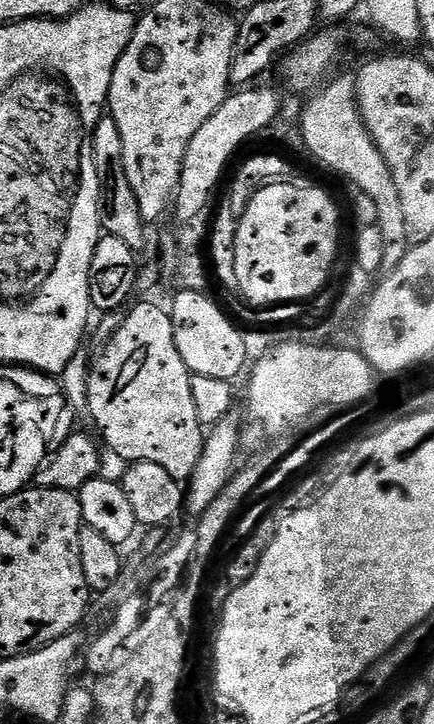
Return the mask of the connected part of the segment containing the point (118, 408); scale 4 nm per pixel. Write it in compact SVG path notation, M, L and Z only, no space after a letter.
M134 304L123 313L112 337L103 341L100 357L91 361L87 415L96 423L107 451L126 458L129 464L154 462L168 471L170 478L187 482L192 479L206 439L206 428L194 410L190 391L193 375L182 362L178 346L174 346L169 309Z

